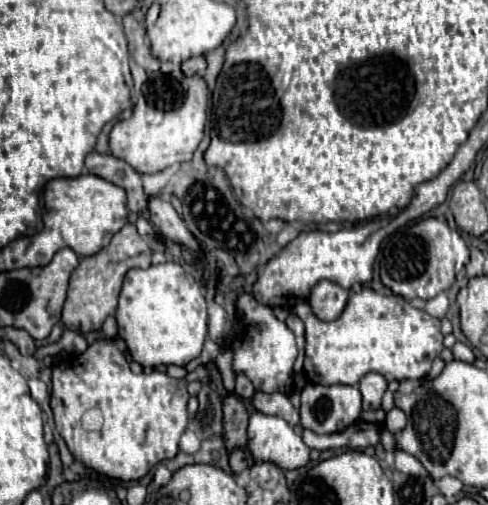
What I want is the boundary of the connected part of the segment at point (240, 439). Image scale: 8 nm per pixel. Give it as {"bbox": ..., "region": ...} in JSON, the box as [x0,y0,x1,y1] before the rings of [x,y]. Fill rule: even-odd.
{"bbox":[222,394,248,454],"region":[[[226,394],[222,396],[222,412],[224,412],[224,444],[228,454],[246,448],[248,438],[246,438],[246,426],[248,426],[248,410],[244,402],[236,394]]]}

